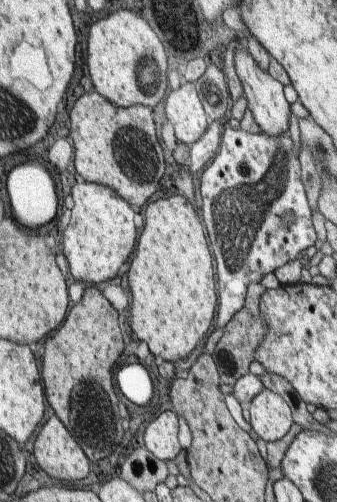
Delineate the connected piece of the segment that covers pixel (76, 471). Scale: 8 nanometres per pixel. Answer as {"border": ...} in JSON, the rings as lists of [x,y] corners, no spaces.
{"border":[[[54,413],[44,420],[44,427],[36,435],[34,457],[40,468],[54,479],[80,481],[90,473],[86,453]]]}

